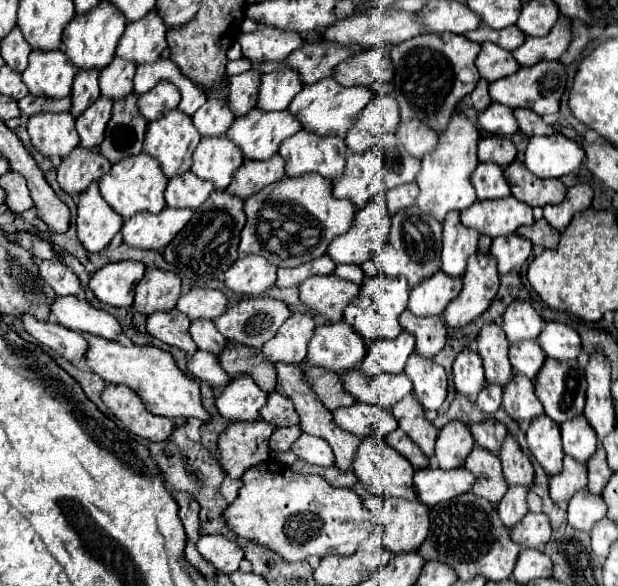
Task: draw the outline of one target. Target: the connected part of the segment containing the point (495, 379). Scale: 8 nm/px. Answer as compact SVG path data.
M496 323L486 325L480 331L480 335L476 339L476 349L478 349L478 355L482 357L488 383L496 383L496 385L504 387L512 379L508 347L510 347L510 343L508 343L504 331Z

